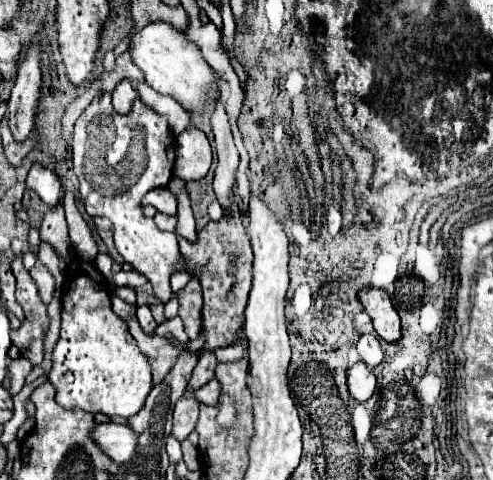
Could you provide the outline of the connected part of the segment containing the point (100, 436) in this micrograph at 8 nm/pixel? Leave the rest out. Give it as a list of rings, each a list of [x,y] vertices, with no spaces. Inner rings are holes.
[[[96,423],[90,431],[92,441],[100,447],[104,455],[108,455],[114,463],[124,463],[132,457],[132,451],[136,451],[136,433],[130,431],[128,425],[118,423]]]

